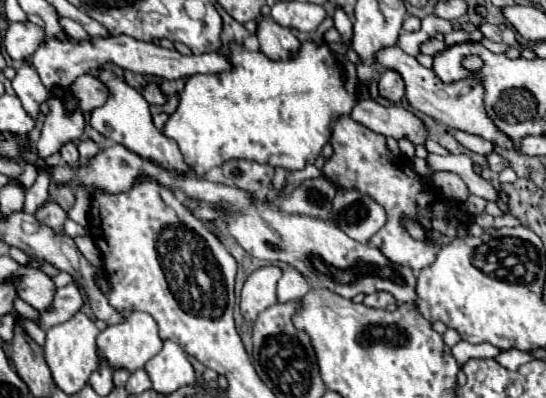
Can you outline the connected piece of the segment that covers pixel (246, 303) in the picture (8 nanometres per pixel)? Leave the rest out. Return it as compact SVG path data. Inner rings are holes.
M275 265L255 269L241 291L241 313L245 319L255 321L261 311L277 303L277 281L283 271Z

